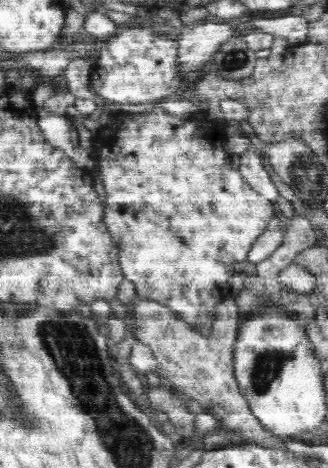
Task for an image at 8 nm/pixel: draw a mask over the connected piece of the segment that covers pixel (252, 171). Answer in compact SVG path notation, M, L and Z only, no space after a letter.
M247 149L240 155L240 160L238 171L242 173L247 184L276 205L279 196L278 185L272 182L271 176L264 169L263 155L258 151L254 153Z

